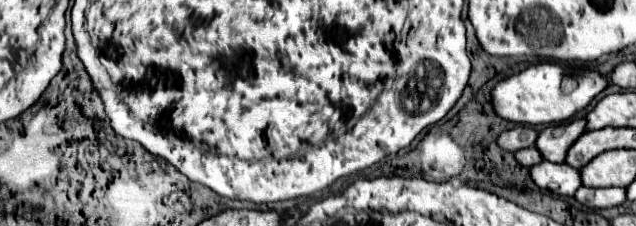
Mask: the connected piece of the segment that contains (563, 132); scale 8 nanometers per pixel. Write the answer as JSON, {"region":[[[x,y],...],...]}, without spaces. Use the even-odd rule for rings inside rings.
{"region":[[[572,119],[562,125],[548,125],[538,133],[534,147],[540,151],[544,161],[562,163],[566,151],[584,133],[584,125],[586,125],[584,119]]]}

